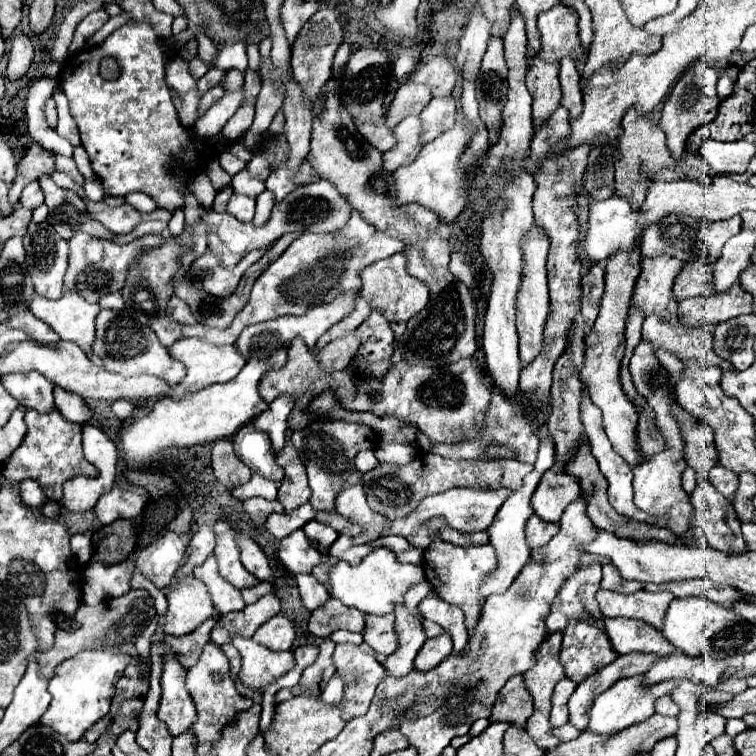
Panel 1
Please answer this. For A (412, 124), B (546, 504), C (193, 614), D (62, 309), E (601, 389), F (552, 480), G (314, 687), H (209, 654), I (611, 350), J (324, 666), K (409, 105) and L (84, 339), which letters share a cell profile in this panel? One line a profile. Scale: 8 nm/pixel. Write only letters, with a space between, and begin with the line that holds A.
A
B F
C
D L
E I
G J
H
K

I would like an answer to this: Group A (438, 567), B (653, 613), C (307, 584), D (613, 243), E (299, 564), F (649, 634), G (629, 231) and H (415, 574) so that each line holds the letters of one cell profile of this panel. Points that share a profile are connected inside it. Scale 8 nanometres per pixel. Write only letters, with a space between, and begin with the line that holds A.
A
B
C
D G
E
F
H

